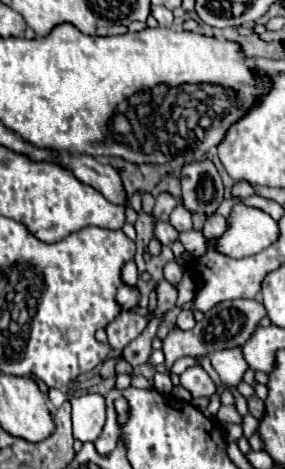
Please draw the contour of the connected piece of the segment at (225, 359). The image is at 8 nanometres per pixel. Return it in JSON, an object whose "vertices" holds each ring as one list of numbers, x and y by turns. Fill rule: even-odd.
{"vertices":[[223,349,219,351,219,369,215,369,221,377,223,389,237,387,249,369,247,361,243,361,243,351,239,349]]}

